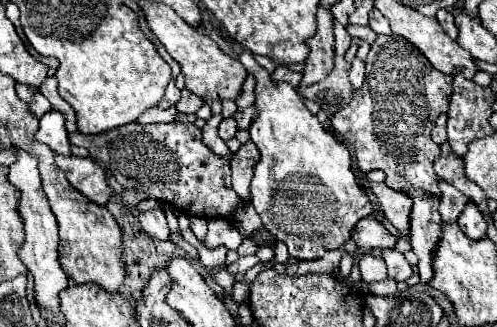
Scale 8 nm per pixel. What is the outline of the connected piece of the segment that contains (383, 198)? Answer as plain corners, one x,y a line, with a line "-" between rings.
383,182
381,184
371,184
371,192
377,196
385,218
403,234
409,236
409,214
411,214
411,206
413,200
407,194
401,192
393,192
389,190

